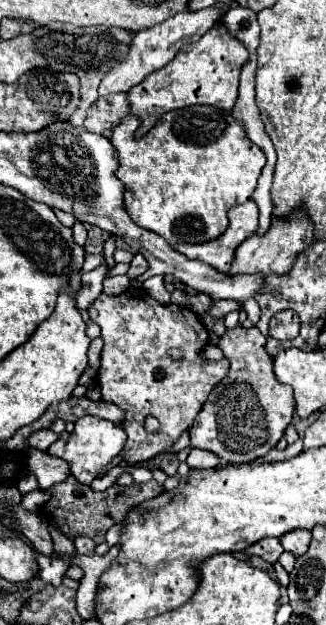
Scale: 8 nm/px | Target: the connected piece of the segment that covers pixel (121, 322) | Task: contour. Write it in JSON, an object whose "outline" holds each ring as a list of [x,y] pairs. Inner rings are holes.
{"outline":[[[128,289],[120,295],[104,295],[88,309],[88,315],[94,323],[100,325],[102,339],[104,339],[104,347],[100,355],[100,371],[98,371],[98,387],[102,391],[102,399],[108,403],[116,403],[126,413],[122,427],[128,435],[128,441],[126,441],[122,455],[126,457],[128,463],[152,459],[160,451],[172,447],[180,439],[180,435],[192,427],[206,397],[210,395],[214,385],[220,383],[224,375],[228,373],[230,361],[228,359],[220,359],[220,361],[202,359],[200,355],[202,347],[208,345],[208,329],[204,327],[202,319],[188,307],[174,305],[174,303],[170,305],[158,303],[146,291]],[[170,349],[180,349],[182,357],[172,359],[168,355]],[[148,415],[154,415],[160,419],[158,433],[148,433],[144,429],[144,419]]]}

